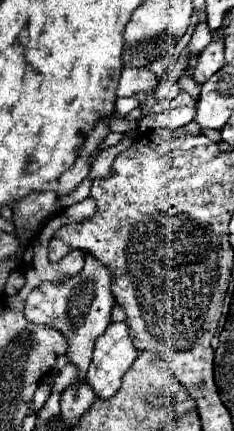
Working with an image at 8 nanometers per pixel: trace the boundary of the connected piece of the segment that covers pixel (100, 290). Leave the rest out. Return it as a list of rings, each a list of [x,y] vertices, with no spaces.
[[[86,256],[86,264],[84,264],[80,274],[66,278],[58,286],[50,284],[50,282],[42,284],[40,288],[32,290],[28,300],[26,300],[24,316],[30,324],[52,326],[58,332],[62,332],[62,336],[68,340],[66,358],[68,358],[70,364],[74,364],[78,368],[78,376],[72,382],[72,386],[80,386],[84,382],[90,360],[92,360],[94,340],[100,334],[104,334],[104,330],[110,324],[110,314],[112,314],[112,308],[114,308],[110,284],[112,284],[110,270],[104,264],[100,264],[96,258]]]

